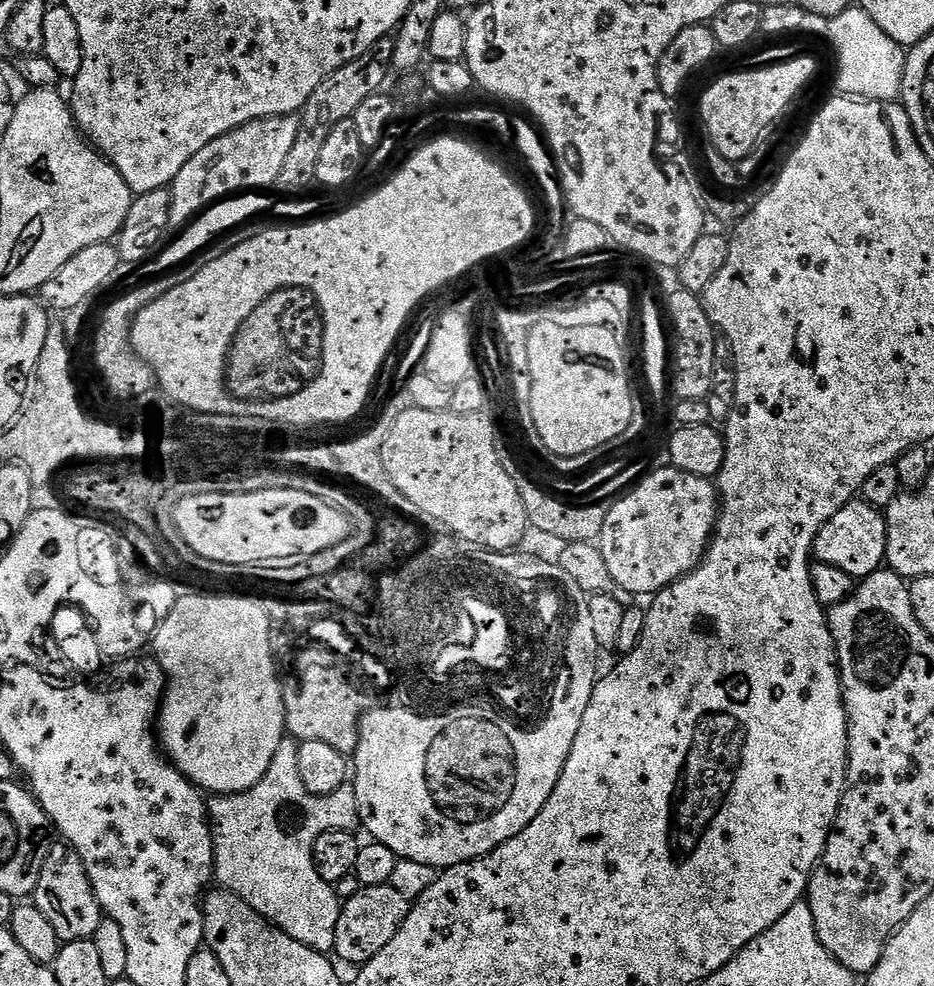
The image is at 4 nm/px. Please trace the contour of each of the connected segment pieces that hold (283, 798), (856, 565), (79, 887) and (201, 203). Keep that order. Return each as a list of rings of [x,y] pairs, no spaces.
[[[285,738],[278,746],[278,750],[270,762],[270,768],[266,770],[266,774],[262,774],[262,780],[253,786],[249,792],[236,792],[232,796],[213,795],[207,801],[207,806],[208,822],[212,826],[212,863],[214,865],[215,883],[220,883],[217,885],[221,889],[230,891],[238,898],[242,898],[256,913],[283,930],[290,938],[294,938],[294,942],[302,942],[302,946],[310,946],[314,944],[314,932],[326,932],[326,928],[338,928],[338,914],[340,913],[340,905],[342,903],[342,896],[336,893],[339,891],[333,885],[327,884],[318,874],[318,870],[312,867],[314,842],[322,834],[333,832],[334,830],[342,830],[343,832],[353,831],[357,827],[358,817],[356,815],[356,795],[354,794],[351,783],[344,784],[338,790],[334,790],[334,794],[326,794],[325,796],[310,794],[310,790],[306,790],[306,786],[302,786],[302,777],[298,774],[299,749],[300,746],[297,741],[291,738]]]
[[[855,499],[842,506],[830,522],[820,527],[814,545],[814,556],[821,564],[838,566],[853,578],[863,578],[871,572],[881,571],[886,554],[886,522],[881,509],[870,506],[865,500]]]
[[[63,842],[53,843],[48,849],[42,862],[42,870],[38,874],[34,903],[38,910],[42,910],[46,922],[54,926],[54,934],[58,934],[62,942],[91,940],[102,919],[100,903],[97,902],[94,890],[90,886],[90,878],[86,874],[80,855]]]
[[[271,116],[251,120],[226,134],[214,138],[210,146],[198,150],[182,170],[173,178],[170,191],[170,225],[180,230],[197,214],[218,200],[243,193],[245,190],[272,188],[282,174],[290,149],[298,138],[300,121],[296,116]]]

